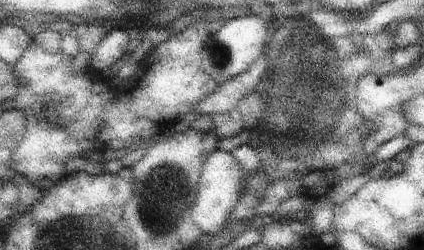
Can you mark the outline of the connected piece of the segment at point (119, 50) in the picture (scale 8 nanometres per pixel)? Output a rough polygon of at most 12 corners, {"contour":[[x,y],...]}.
{"contour":[[112,29],[92,55],[90,69],[106,71],[128,57],[128,35]]}

